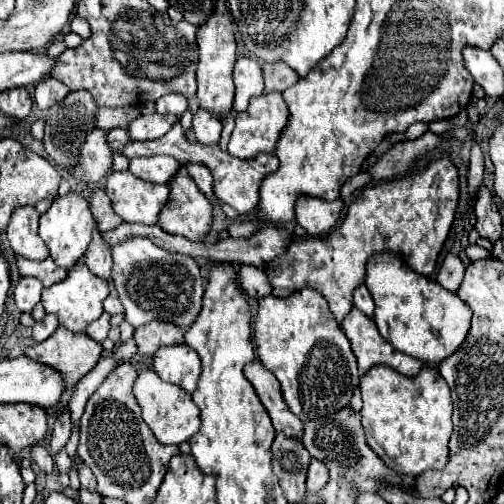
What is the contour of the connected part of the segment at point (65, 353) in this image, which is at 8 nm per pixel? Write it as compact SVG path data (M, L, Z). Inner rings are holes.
M59 327L49 339L25 351L27 357L61 371L69 389L97 365L101 353L103 347L87 333L71 333L65 327Z

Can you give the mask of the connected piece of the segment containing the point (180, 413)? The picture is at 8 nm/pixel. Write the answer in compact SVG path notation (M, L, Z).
M143 371L139 373L135 385L133 385L133 395L143 411L143 419L149 425L149 429L155 433L159 443L163 445L179 445L183 441L189 441L197 429L199 429L199 409L193 403L191 395L185 393L177 385L169 385L157 377L153 371Z

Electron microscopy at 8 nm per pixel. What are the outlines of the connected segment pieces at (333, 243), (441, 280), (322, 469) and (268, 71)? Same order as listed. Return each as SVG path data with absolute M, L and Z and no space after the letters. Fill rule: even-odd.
M439 159L439 161L433 161L423 173L365 187L359 193L359 197L349 205L343 223L333 233L329 233L327 237L313 237L313 239L303 239L303 241L295 239L283 255L271 259L265 265L263 271L269 277L273 295L283 297L283 291L287 291L287 289L311 287L327 299L335 321L341 323L345 319L345 315L353 309L353 289L357 289L357 285L365 283L369 257L373 257L377 253L399 253L403 263L407 267L411 267L415 273L425 275L425 277L431 275L435 271L437 257L441 253L441 247L443 247L447 233L451 229L451 223L455 219L455 207L457 207L457 199L459 199L457 185L459 185L459 177L457 177L455 165L449 159Z
M447 253L437 271L437 283L447 291L455 293L463 281L463 273L465 273L465 265L461 263L461 259L453 253Z
M313 459L309 465L309 471L307 471L307 491L317 493L319 489L323 489L327 485L327 479L329 479L329 473L327 473L325 463Z
M283 61L265 63L263 65L263 77L265 77L265 93L285 91L293 83L297 83L297 79L299 79L299 75L293 73L293 69L289 69L289 65L285 65Z

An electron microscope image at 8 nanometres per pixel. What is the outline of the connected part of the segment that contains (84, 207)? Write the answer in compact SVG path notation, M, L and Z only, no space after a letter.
M69 191L63 197L57 197L53 205L47 209L47 213L43 213L39 219L39 237L47 243L53 261L63 269L73 269L73 265L83 257L91 241L93 229L95 229L95 219L87 199L83 199L73 191Z

